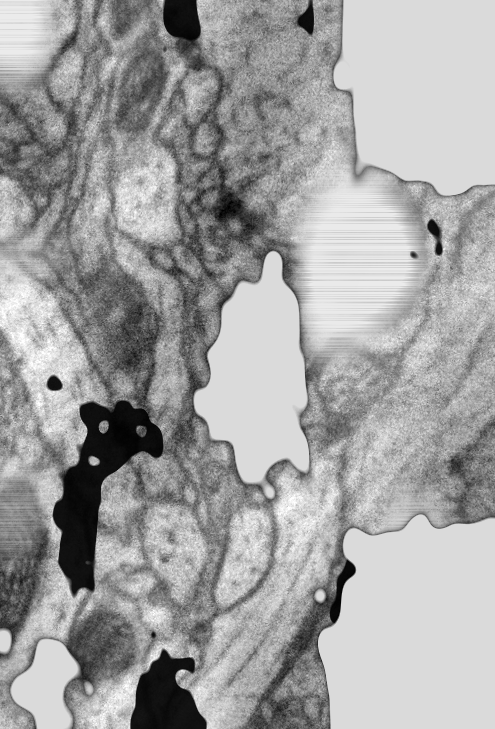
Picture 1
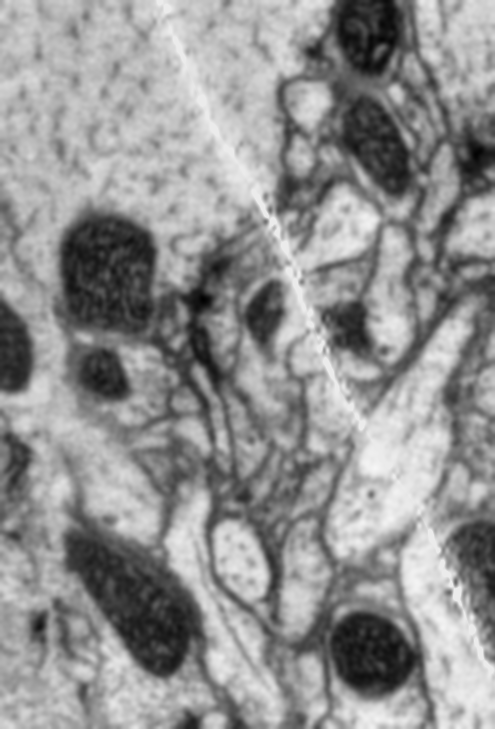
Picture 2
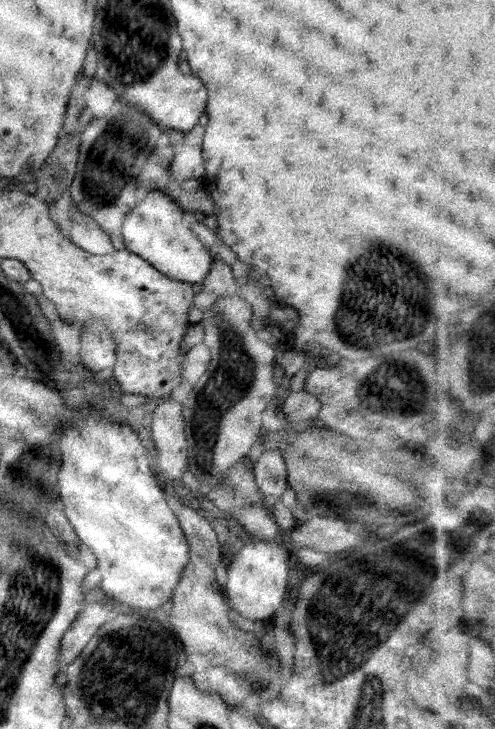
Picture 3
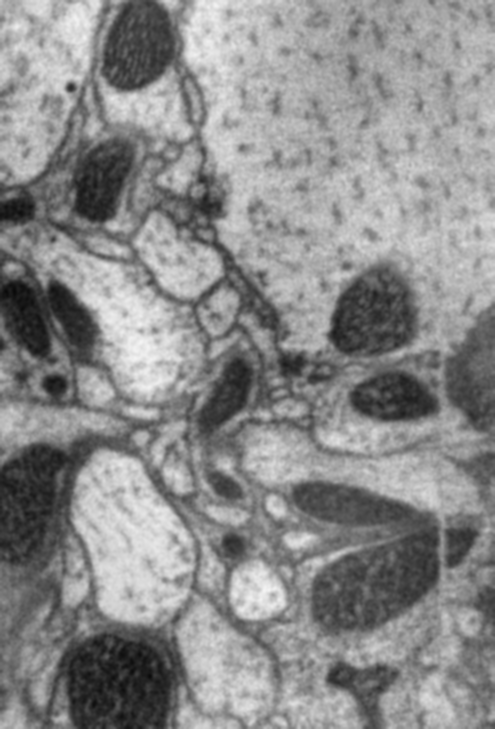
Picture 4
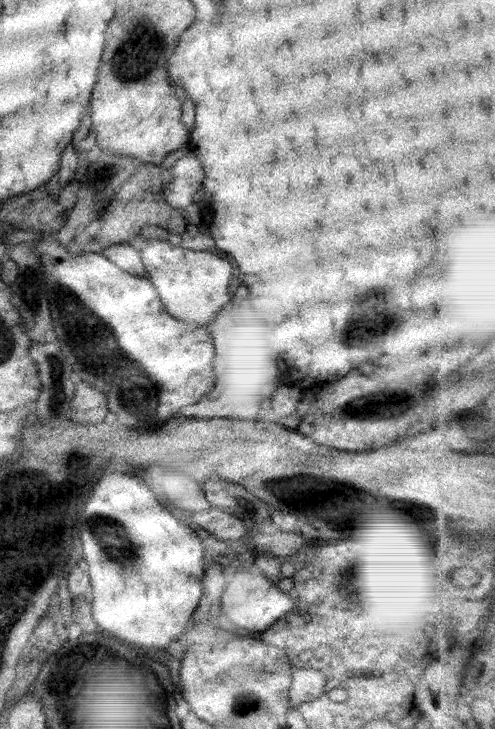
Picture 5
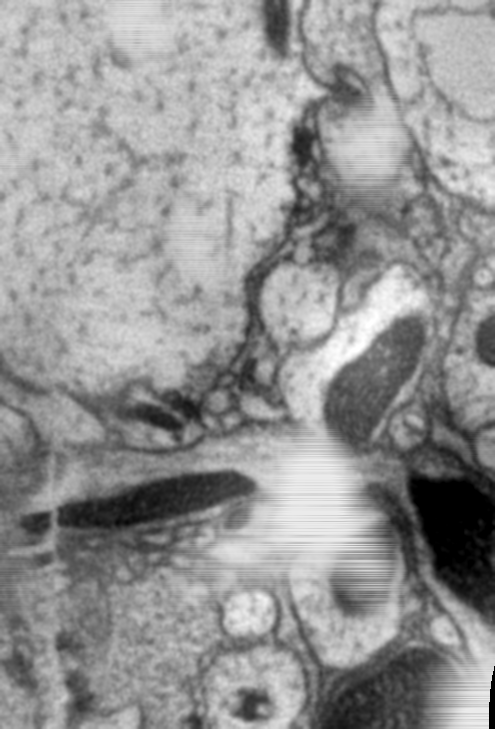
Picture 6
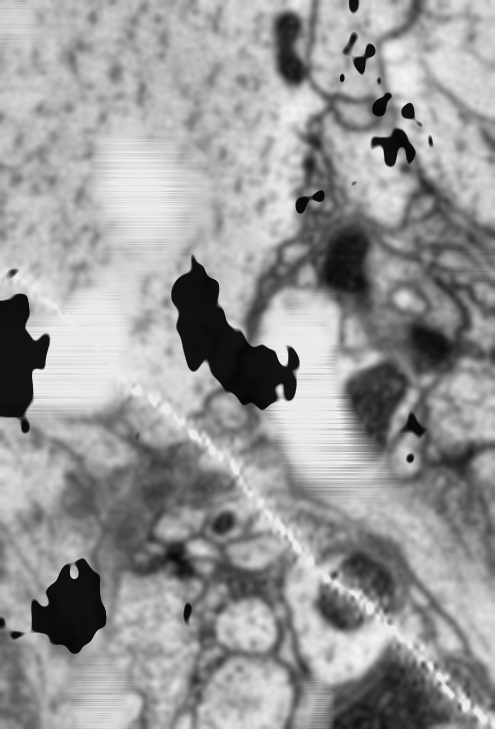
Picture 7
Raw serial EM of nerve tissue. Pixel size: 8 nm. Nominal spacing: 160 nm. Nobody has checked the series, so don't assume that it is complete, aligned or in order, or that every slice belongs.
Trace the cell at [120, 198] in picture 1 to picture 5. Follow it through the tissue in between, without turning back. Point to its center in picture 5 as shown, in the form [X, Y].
[193, 288]

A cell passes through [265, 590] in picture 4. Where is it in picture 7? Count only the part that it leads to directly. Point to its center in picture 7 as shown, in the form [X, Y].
[249, 626]

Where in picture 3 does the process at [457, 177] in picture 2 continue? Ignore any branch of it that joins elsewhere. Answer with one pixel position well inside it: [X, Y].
[85, 234]

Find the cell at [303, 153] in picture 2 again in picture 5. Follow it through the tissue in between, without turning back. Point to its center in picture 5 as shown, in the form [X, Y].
[185, 177]

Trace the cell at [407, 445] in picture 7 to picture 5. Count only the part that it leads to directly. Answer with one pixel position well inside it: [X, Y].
[89, 407]

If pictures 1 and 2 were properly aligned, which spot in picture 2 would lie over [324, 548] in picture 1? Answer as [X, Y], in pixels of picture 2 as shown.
[166, 541]

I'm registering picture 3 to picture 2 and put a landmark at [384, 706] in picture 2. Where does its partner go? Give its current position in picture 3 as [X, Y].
[106, 713]

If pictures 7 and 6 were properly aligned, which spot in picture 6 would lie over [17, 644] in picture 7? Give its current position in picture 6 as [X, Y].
[23, 649]

